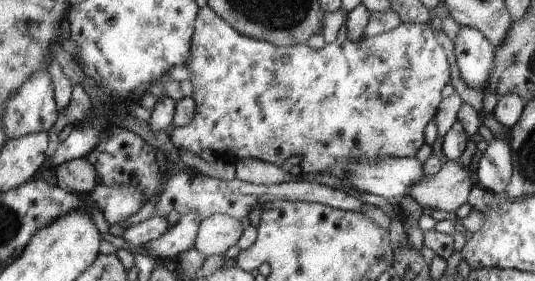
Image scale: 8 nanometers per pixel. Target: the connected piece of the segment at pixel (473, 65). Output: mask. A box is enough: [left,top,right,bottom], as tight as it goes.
[453,26,494,90]

